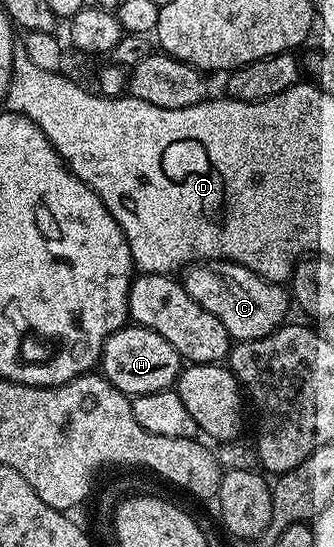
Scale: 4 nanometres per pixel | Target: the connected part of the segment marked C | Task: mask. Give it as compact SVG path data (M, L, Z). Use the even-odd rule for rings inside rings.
M198 261L184 268L183 286L185 292L207 313L215 313L223 321L230 340L262 339L276 331L286 322L285 314L291 307L291 295L282 284L269 283L251 269L238 263L224 261Z

